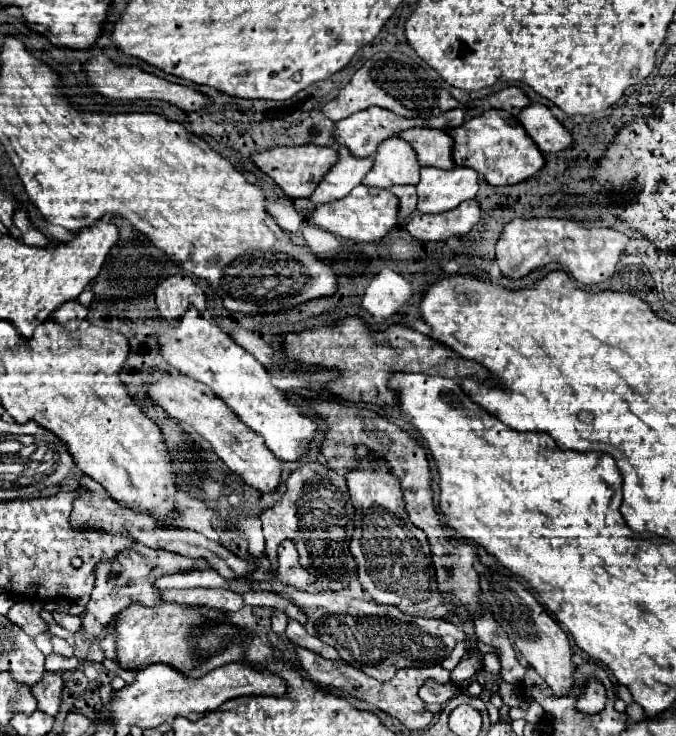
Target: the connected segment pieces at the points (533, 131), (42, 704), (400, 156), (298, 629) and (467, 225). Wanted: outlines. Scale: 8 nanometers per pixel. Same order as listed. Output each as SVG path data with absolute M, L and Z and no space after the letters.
M530 104L518 116L518 120L544 154L556 154L572 142L572 134L556 120L552 110L544 104Z
M46 670L42 680L32 686L32 694L38 700L38 708L50 716L56 716L60 710L60 692L62 692L62 678L60 672L50 672Z
M400 136L384 140L374 154L374 168L366 174L364 184L390 188L394 184L418 184L420 164L410 142Z
M288 620L286 636L288 636L290 642L294 642L294 644L298 644L302 648L308 648L308 650L312 650L312 652L316 652L316 654L320 654L320 656L324 656L328 660L336 660L338 658L338 652L332 646L326 646L320 638L310 636L306 632L306 628L300 622L296 622L296 620Z
M466 200L454 210L436 214L436 216L414 216L408 222L408 232L416 240L448 240L450 236L466 236L472 226L480 220L480 204L476 200Z

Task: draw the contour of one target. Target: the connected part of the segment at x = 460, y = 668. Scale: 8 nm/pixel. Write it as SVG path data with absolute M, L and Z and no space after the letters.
M464 654L460 664L450 672L450 680L458 684L466 684L474 678L476 670L482 666L482 654Z

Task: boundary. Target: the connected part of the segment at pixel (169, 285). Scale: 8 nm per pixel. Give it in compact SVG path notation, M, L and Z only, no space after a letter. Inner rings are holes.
M168 276L156 288L156 304L160 316L174 322L180 314L184 314L188 304L194 304L200 312L204 312L206 298L200 286L192 282L192 278Z

